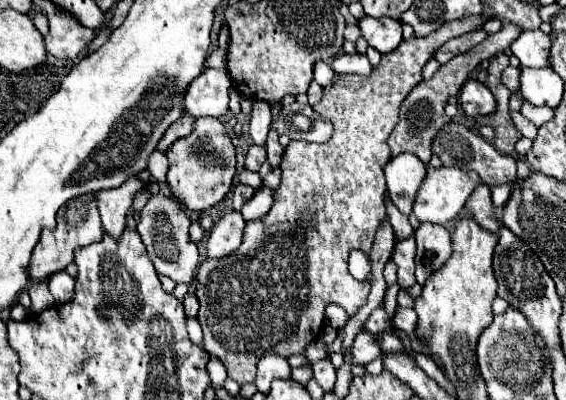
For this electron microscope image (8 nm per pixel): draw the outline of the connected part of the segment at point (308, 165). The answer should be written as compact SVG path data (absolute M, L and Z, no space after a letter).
M467 16L467 20L455 20L455 24L445 24L445 28L439 28L439 32L433 32L431 36L427 38L409 38L409 40L403 40L397 50L393 50L391 54L385 54L379 62L379 66L375 66L375 72L371 72L371 76L367 80L363 80L361 76L345 76L341 74L339 80L331 86L331 88L325 88L323 90L323 98L319 104L313 106L313 110L317 114L323 114L323 116L329 116L329 122L333 124L335 132L331 136L329 142L325 144L309 144L309 142L289 142L289 146L285 148L283 152L283 160L281 160L281 170L283 170L283 176L281 176L281 184L279 188L275 190L275 202L273 202L273 208L269 210L269 214L261 220L253 220L253 222L247 222L247 228L243 232L243 242L241 246L231 254L231 256L223 256L223 258L207 258L199 268L197 268L197 290L195 290L195 296L199 300L199 324L203 328L203 348L207 350L209 356L215 356L219 358L225 368L227 368L227 376L233 378L235 382L239 384L247 384L247 382L253 382L255 380L255 366L259 362L261 356L265 354L281 354L285 358L289 358L291 354L301 354L305 350L305 346L315 340L315 336L319 334L321 330L321 322L323 322L323 310L329 302L335 302L339 306L345 308L347 314L353 314L359 304L363 304L363 300L367 298L367 292L369 292L369 286L365 282L359 282L355 280L349 270L347 270L347 256L353 248L359 248L363 252L369 252L371 250L371 244L373 244L373 236L375 236L375 228L379 226L379 220L385 216L385 176L383 176L383 166L389 162L389 146L387 146L387 138L391 134L391 130L395 128L397 120L399 120L399 106L401 102L407 98L407 94L411 92L413 86L417 86L421 82L421 70L425 66L427 60L433 58L433 52L447 40L455 38L455 36L461 36L461 34L467 34L467 32L473 32L477 30L489 16Z

